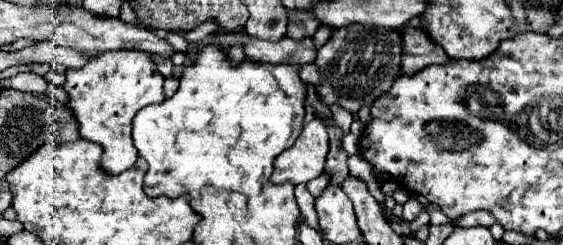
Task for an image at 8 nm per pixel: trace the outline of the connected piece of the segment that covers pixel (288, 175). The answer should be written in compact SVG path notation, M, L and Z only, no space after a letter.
M314 119L302 127L296 143L280 153L274 161L272 183L308 183L324 171L328 153L328 131L322 119Z

